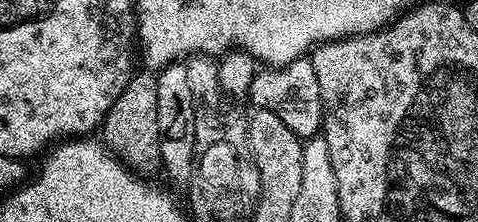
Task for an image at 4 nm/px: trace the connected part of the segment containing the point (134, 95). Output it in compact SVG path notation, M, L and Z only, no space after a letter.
M138 70L130 77L128 85L119 93L115 105L105 114L105 122L99 128L100 138L106 147L129 168L130 171L142 176L153 177L156 171L162 170L161 154L159 153L159 121L157 120L157 101L155 93L157 92L157 76L152 70Z

